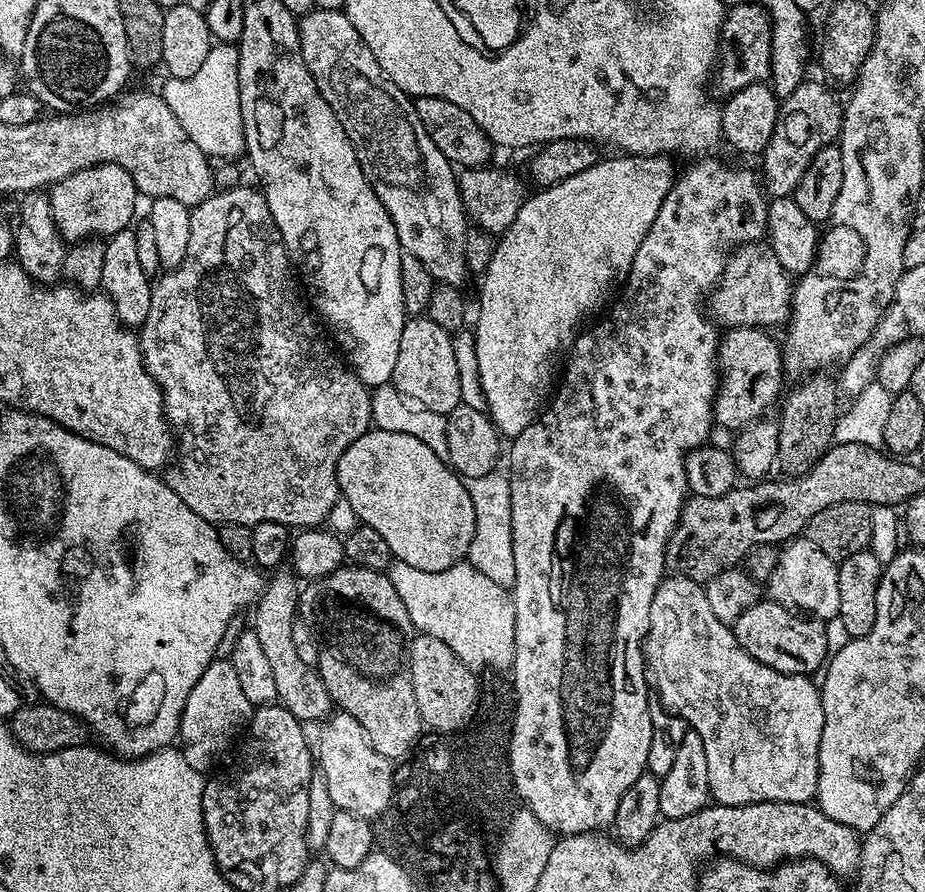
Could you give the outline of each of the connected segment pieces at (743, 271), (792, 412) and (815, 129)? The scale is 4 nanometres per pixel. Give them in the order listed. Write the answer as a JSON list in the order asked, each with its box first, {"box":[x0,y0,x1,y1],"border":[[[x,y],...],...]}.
[{"box":[710,242,793,330],"border":[[[764,242],[741,244],[728,257],[724,275],[710,293],[711,319],[725,329],[755,326],[768,330],[773,327],[771,324],[783,325],[792,310],[793,287],[793,277],[782,270],[782,262],[778,262],[771,246]]]},{"box":[778,374,838,477],"border":[[[813,374],[801,379],[792,393],[783,399],[784,409],[778,415],[778,454],[779,467],[788,471],[789,477],[803,476],[824,457],[834,443],[835,426],[838,417],[836,392],[838,384],[828,374]]]},{"box":[762,78,844,197],"border":[[[808,78],[789,97],[780,100],[774,134],[762,153],[762,184],[769,197],[792,196],[798,182],[802,182],[802,174],[806,174],[806,166],[810,166],[814,154],[818,154],[818,150],[826,145],[839,141],[844,110],[841,101],[836,101],[835,94],[831,92],[833,89],[828,88]]]}]

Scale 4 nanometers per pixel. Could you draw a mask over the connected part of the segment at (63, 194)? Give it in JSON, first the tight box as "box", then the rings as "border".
{"box":[46,164,138,242],"border":[[[99,164],[86,170],[78,170],[78,174],[70,174],[70,178],[62,178],[51,185],[46,195],[54,226],[65,242],[107,238],[118,234],[137,219],[138,193],[134,178],[130,178],[130,174],[126,174],[126,170],[122,170],[122,166],[117,164]]]}

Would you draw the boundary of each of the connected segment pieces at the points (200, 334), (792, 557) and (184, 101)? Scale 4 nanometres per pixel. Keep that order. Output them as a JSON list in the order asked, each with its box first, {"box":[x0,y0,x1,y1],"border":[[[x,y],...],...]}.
[{"box":[138,186,372,530],"border":[[[256,186],[244,187],[213,191],[212,195],[191,209],[190,242],[187,243],[186,256],[177,268],[165,271],[153,283],[150,314],[146,314],[146,322],[138,329],[144,365],[164,393],[164,416],[168,420],[168,427],[174,433],[176,453],[167,465],[162,479],[170,486],[170,490],[174,490],[174,494],[178,494],[178,498],[182,498],[182,502],[186,502],[186,506],[190,506],[190,510],[194,510],[194,514],[198,514],[198,518],[202,518],[207,524],[251,526],[258,522],[282,522],[290,530],[312,530],[323,525],[320,523],[331,514],[336,500],[341,499],[336,477],[338,458],[342,458],[348,447],[369,431],[372,424],[372,398],[369,389],[365,388],[351,367],[337,355],[333,345],[324,341],[325,333],[317,317],[310,311],[301,289],[300,292],[296,289],[294,265],[284,248],[282,234],[270,214],[270,206],[263,191]]]},{"box":[766,538,838,620],"border":[[[797,538],[779,549],[777,568],[766,581],[766,592],[785,608],[811,614],[817,620],[833,620],[838,616],[838,567],[814,542]]]},{"box":[162,43,245,159],"border":[[[215,43],[202,64],[202,68],[197,70],[193,76],[184,79],[169,77],[166,80],[162,95],[164,101],[170,106],[178,122],[186,134],[190,135],[191,140],[206,156],[230,157],[237,159],[245,151],[245,132],[242,126],[241,96],[238,86],[238,58],[240,57],[239,47],[233,44]]]}]

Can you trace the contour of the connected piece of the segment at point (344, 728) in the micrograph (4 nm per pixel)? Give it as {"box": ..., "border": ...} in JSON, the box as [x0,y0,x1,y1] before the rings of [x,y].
{"box":[314,711,393,822],"border":[[[333,711],[319,728],[320,745],[315,745],[314,752],[318,757],[318,766],[326,774],[327,789],[334,808],[360,816],[369,822],[375,821],[380,808],[393,801],[393,761],[387,760],[378,754],[378,750],[374,750],[374,746],[370,746],[366,730],[362,730],[358,718],[350,714]]]}

